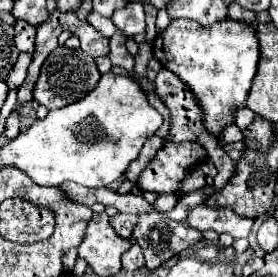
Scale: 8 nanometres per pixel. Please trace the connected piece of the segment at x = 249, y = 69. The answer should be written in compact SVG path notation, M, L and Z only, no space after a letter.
M225 18L211 26L201 26L193 20L171 20L165 32L155 36L153 54L167 70L175 72L191 86L203 108L209 130L219 134L223 126L233 122L235 110L245 106L251 80L257 72L259 40L255 26L239 20Z

